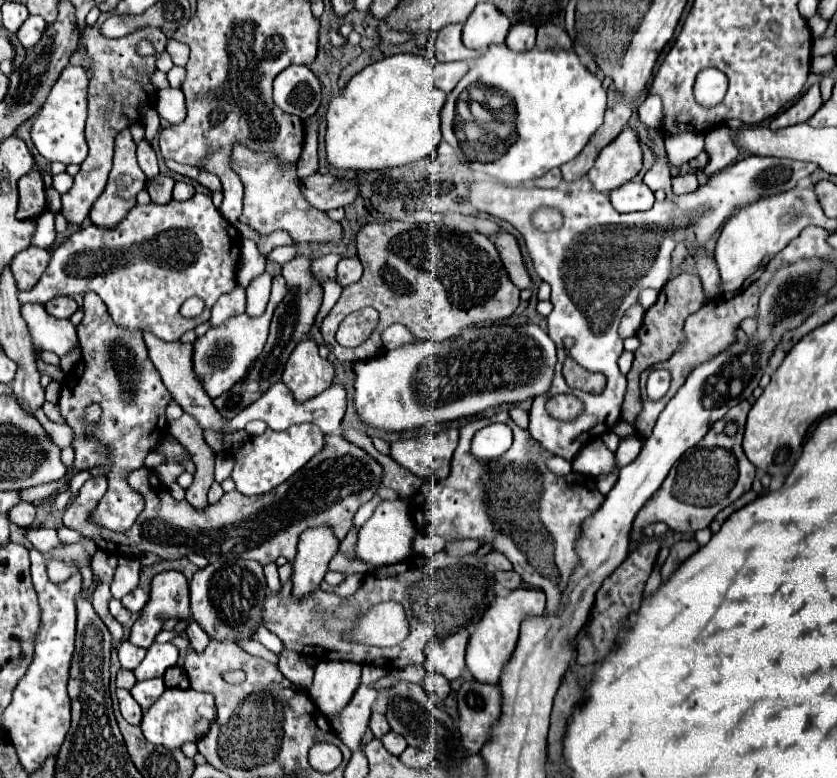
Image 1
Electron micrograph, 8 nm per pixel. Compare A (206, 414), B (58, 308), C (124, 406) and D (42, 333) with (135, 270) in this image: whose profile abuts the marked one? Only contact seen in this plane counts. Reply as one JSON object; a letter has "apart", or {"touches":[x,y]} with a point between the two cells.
{"A":{"touches":[159,338]},"B":{"touches":[58,296]},"C":{"touches":[110,314]},"D":{"touches":[33,303]}}

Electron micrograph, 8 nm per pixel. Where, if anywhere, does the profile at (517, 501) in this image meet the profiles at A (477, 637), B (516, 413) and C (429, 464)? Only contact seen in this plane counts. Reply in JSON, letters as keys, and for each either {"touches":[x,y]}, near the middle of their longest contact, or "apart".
{"A":{"touches":[545,595]},"B":{"touches":[515,422]},"C":{"touches":[450,460]}}

